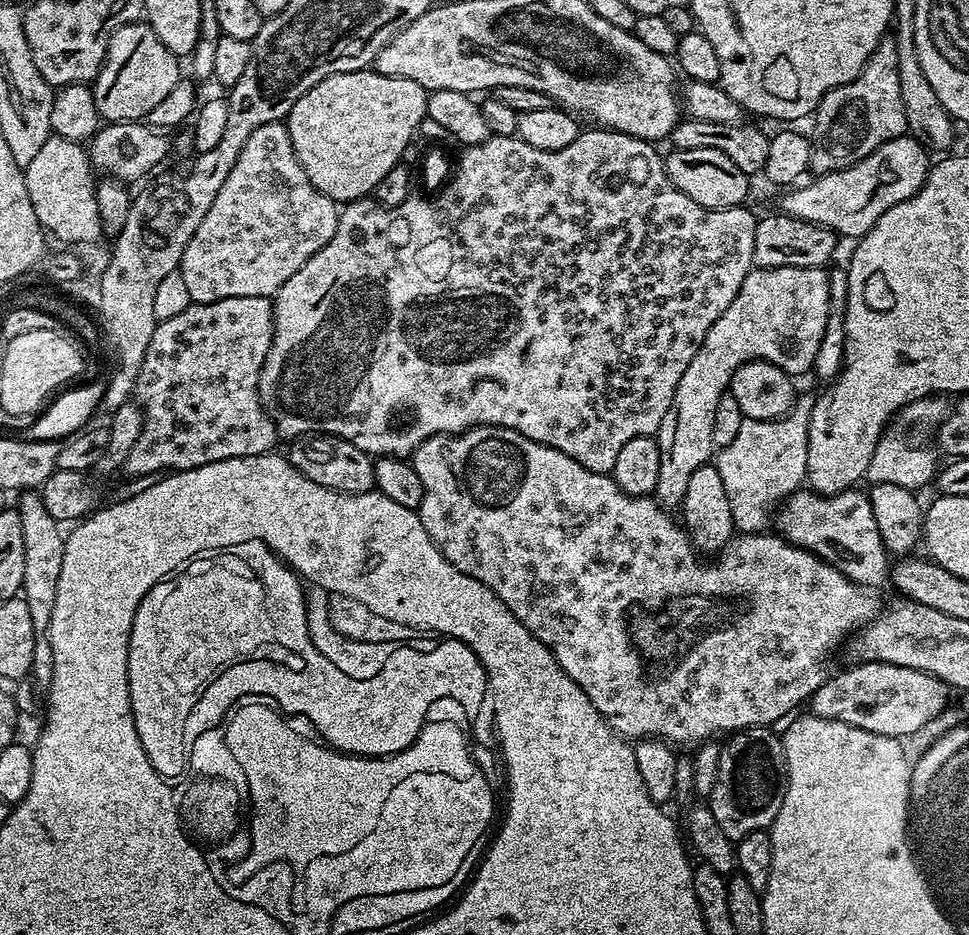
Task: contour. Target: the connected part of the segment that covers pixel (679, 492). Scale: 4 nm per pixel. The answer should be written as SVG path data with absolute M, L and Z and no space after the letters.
M782 266L781 268L753 267L746 274L734 302L726 306L726 310L710 326L698 354L686 366L686 374L682 374L682 382L678 382L678 390L674 390L674 398L670 402L670 410L666 410L666 418L662 418L662 426L658 433L662 466L658 466L658 486L654 496L663 508L676 510L684 503L686 486L694 470L698 466L709 463L713 459L714 449L714 410L718 406L718 398L729 391L734 370L751 360L765 360L793 378L799 378L803 372L812 372L812 363L818 354L818 346L822 346L822 334L828 321L828 303L832 300L829 273L824 268L799 268L798 266Z

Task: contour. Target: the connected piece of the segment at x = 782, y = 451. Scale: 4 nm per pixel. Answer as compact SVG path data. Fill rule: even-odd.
M804 394L797 395L796 403L792 405L786 415L777 420L746 420L738 429L734 442L730 446L719 449L715 453L714 463L718 475L722 478L722 486L726 486L726 498L730 498L730 514L732 527L740 534L760 534L769 527L774 516L774 506L788 499L805 483L808 475L806 466L806 446L808 445L808 431L812 417L813 397Z

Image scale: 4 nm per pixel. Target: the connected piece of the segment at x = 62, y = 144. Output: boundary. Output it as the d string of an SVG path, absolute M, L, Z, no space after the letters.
M55 134L48 136L36 157L25 168L24 181L34 214L38 215L45 231L64 242L101 239L103 228L98 217L96 178L89 153L81 143Z

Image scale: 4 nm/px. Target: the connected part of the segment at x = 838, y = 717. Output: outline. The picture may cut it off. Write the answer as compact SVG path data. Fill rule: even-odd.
M869 660L857 663L856 668L848 668L845 672L829 675L822 686L812 695L810 712L813 716L821 716L834 722L846 722L850 726L858 726L862 730L870 730L870 734L882 734L883 736L895 736L905 738L915 732L923 730L924 726L938 717L948 704L950 689L934 675L922 670L914 670L906 666L894 666L883 664L880 660Z

